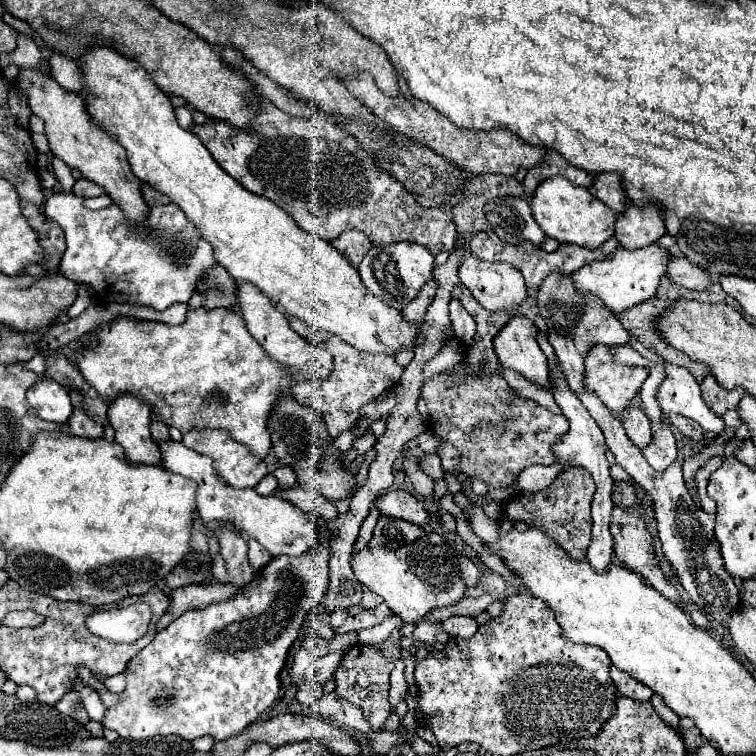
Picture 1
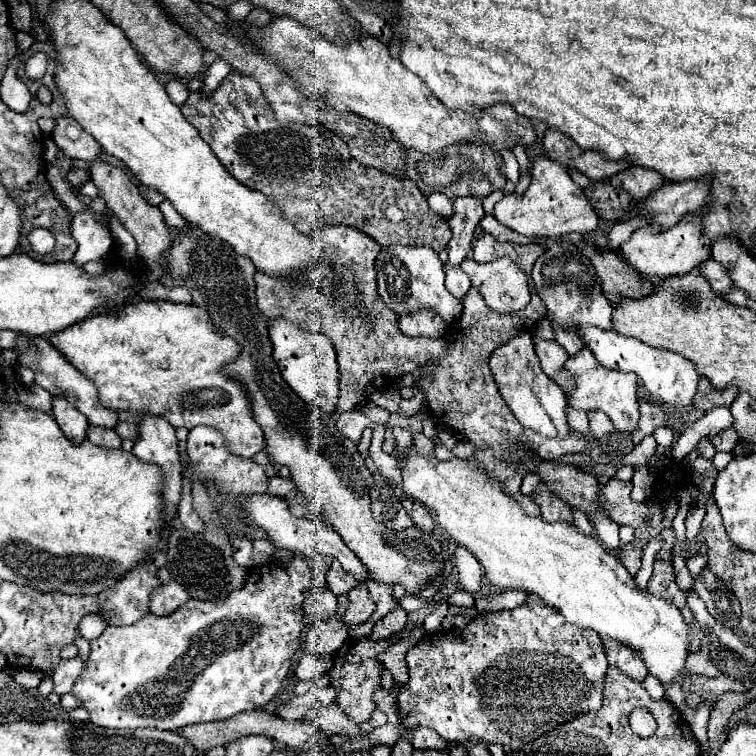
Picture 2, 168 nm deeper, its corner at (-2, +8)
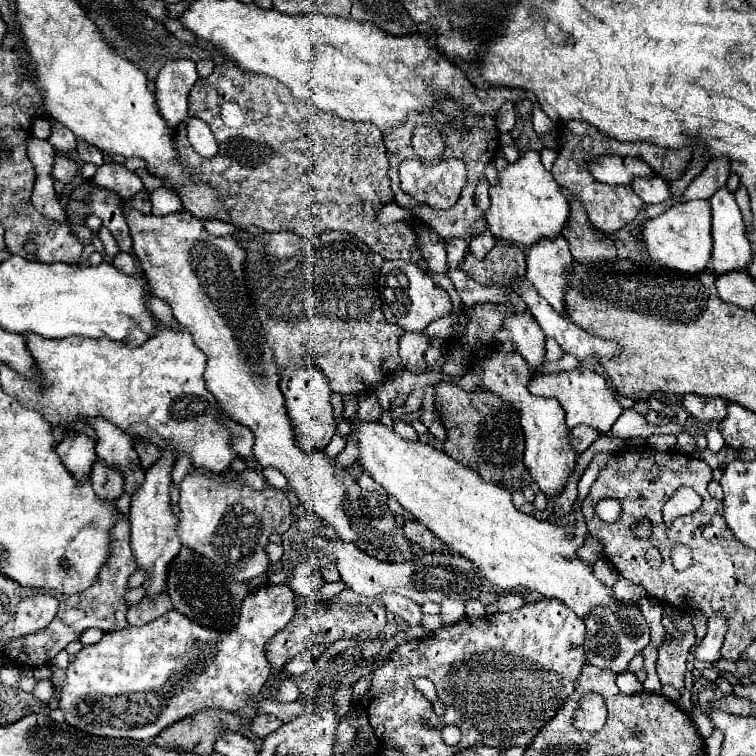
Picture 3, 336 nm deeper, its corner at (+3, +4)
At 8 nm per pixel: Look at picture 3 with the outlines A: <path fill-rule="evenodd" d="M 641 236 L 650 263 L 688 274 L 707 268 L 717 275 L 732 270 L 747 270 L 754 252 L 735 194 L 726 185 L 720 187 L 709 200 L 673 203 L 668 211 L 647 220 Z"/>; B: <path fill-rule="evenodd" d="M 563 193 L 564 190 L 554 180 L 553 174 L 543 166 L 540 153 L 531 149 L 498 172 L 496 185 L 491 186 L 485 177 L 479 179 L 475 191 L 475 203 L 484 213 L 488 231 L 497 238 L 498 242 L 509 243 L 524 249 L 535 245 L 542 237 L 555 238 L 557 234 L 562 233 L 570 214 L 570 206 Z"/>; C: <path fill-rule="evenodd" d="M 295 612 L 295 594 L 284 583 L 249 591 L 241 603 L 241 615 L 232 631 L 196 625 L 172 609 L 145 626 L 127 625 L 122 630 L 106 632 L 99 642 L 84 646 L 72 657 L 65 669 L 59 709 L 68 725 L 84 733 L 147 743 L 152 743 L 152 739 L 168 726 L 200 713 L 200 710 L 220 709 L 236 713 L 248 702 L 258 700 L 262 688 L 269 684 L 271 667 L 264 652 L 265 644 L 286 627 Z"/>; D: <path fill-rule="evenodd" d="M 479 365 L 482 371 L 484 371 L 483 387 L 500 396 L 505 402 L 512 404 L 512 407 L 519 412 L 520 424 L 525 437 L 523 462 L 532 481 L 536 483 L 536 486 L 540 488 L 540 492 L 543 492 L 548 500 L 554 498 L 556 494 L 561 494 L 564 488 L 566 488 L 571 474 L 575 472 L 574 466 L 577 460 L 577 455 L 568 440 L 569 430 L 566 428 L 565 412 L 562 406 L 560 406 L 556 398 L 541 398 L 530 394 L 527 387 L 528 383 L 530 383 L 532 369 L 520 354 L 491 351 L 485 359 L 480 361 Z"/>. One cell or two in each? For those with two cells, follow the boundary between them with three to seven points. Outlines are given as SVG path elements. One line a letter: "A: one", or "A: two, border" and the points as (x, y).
A: two, border (709, 200), (711, 208), (710, 233), (712, 237), (710, 267)
B: two, border (491, 186), (488, 189), (489, 205), (484, 211)
C: one
D: one

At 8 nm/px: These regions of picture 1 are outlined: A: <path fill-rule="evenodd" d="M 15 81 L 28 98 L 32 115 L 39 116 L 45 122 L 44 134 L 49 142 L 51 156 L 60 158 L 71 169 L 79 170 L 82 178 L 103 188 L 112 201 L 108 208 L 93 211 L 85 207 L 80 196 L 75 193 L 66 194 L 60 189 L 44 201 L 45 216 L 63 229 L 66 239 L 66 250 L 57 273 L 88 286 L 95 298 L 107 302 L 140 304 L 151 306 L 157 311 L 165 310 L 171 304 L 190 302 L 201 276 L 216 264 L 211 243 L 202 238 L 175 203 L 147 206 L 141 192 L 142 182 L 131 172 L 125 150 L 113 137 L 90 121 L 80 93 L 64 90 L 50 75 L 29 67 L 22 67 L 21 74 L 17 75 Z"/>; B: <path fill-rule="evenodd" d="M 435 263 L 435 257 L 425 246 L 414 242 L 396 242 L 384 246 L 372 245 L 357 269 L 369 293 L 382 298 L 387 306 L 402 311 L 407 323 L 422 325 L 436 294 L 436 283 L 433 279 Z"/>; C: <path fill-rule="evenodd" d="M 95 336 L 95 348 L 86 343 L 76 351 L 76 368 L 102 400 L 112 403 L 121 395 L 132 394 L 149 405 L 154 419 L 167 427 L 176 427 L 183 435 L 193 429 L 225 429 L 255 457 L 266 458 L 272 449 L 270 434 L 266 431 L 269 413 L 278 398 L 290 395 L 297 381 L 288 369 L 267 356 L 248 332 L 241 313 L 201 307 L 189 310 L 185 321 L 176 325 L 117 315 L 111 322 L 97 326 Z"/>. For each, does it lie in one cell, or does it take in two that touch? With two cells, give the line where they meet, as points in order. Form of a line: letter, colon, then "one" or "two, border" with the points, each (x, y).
A: two, border (112, 204), (114, 203), (134, 225), (143, 221), (150, 207)
B: two, border (432, 279), (416, 295), (401, 310)
C: one

